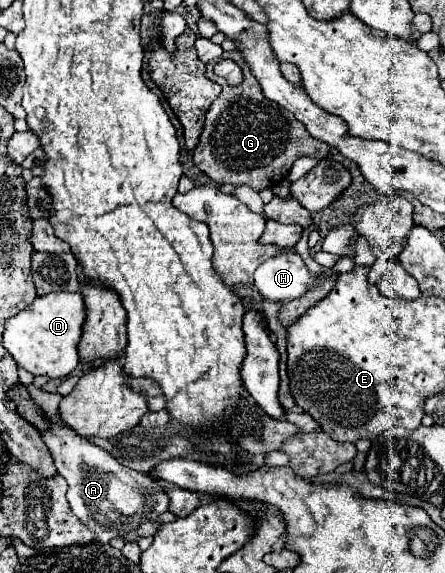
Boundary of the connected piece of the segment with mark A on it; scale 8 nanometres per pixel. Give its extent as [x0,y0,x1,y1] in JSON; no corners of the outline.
[28,386,168,544]

